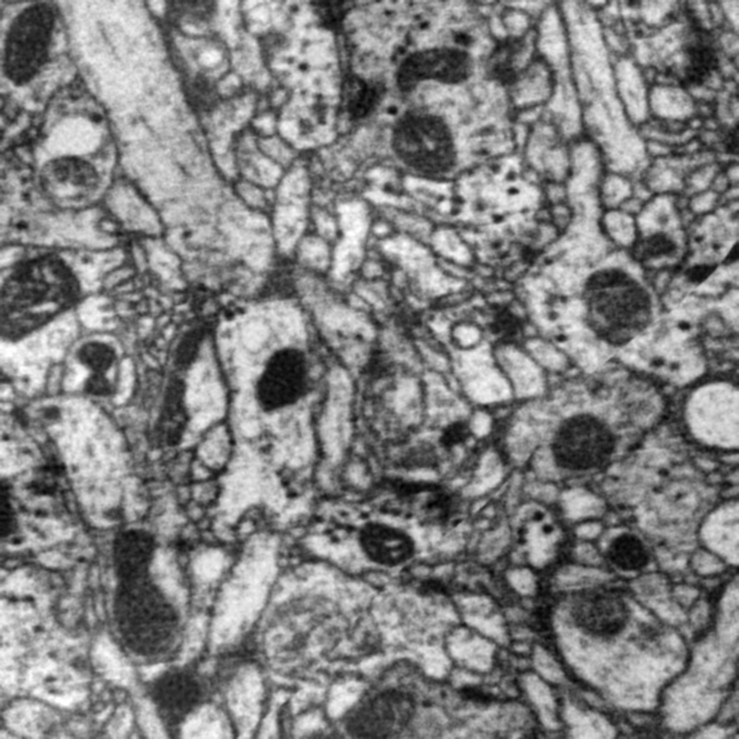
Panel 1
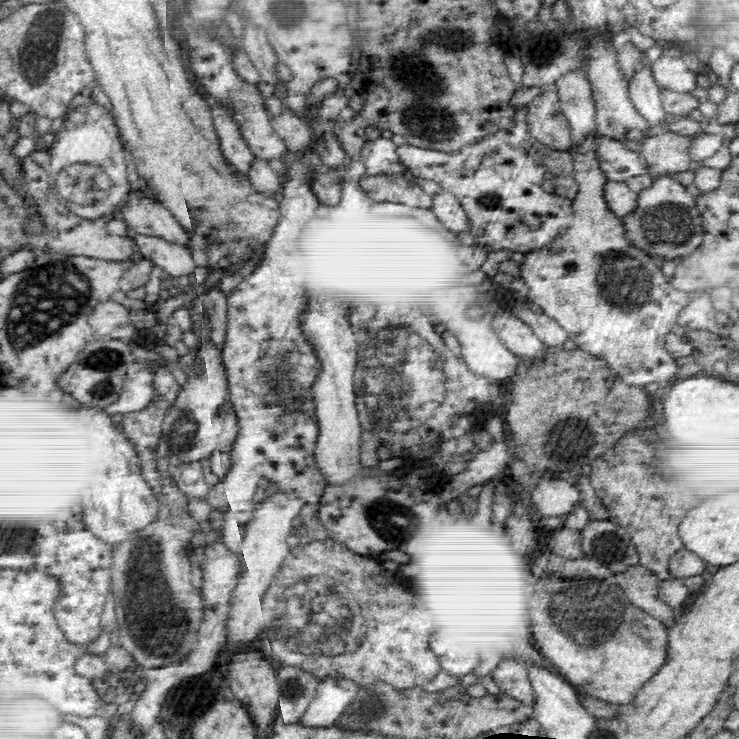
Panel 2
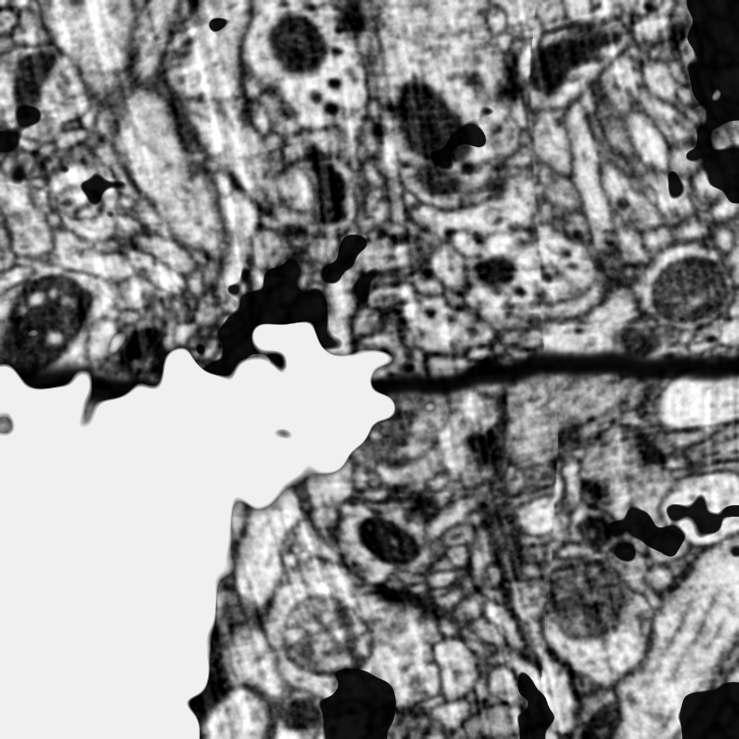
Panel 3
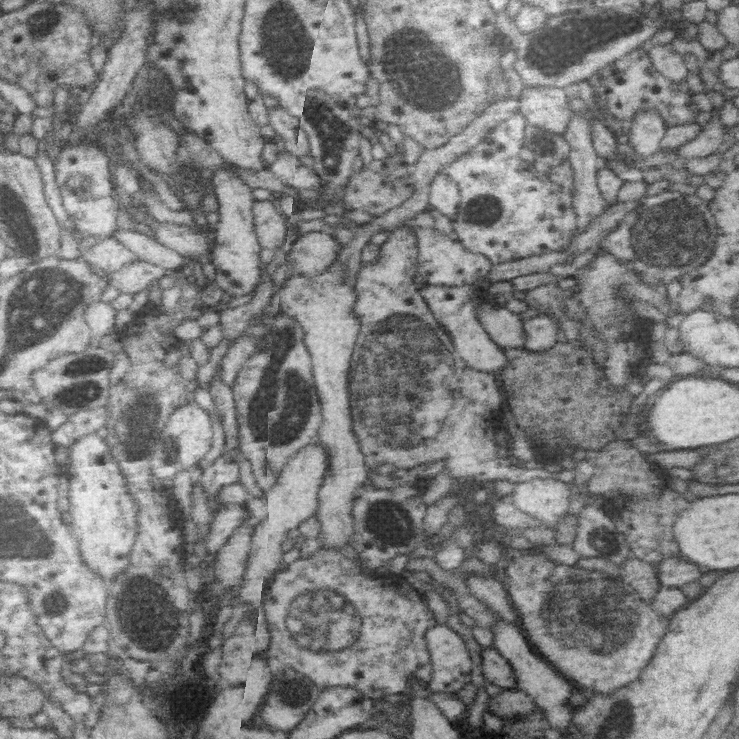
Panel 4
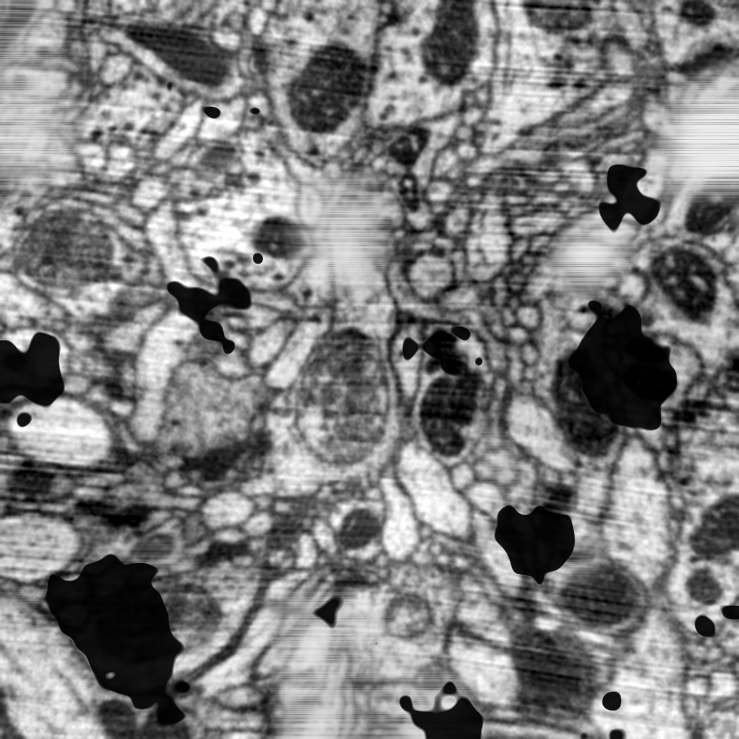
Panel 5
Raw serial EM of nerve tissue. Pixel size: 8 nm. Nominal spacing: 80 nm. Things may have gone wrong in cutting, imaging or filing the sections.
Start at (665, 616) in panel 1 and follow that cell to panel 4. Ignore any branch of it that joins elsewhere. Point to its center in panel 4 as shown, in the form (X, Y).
(643, 576)

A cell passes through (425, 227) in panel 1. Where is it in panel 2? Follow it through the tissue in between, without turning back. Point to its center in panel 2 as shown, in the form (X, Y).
(381, 188)

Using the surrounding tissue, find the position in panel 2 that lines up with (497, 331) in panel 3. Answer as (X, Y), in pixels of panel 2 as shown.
(493, 258)

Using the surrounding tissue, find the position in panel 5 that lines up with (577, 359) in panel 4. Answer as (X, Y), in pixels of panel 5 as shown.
(177, 380)

